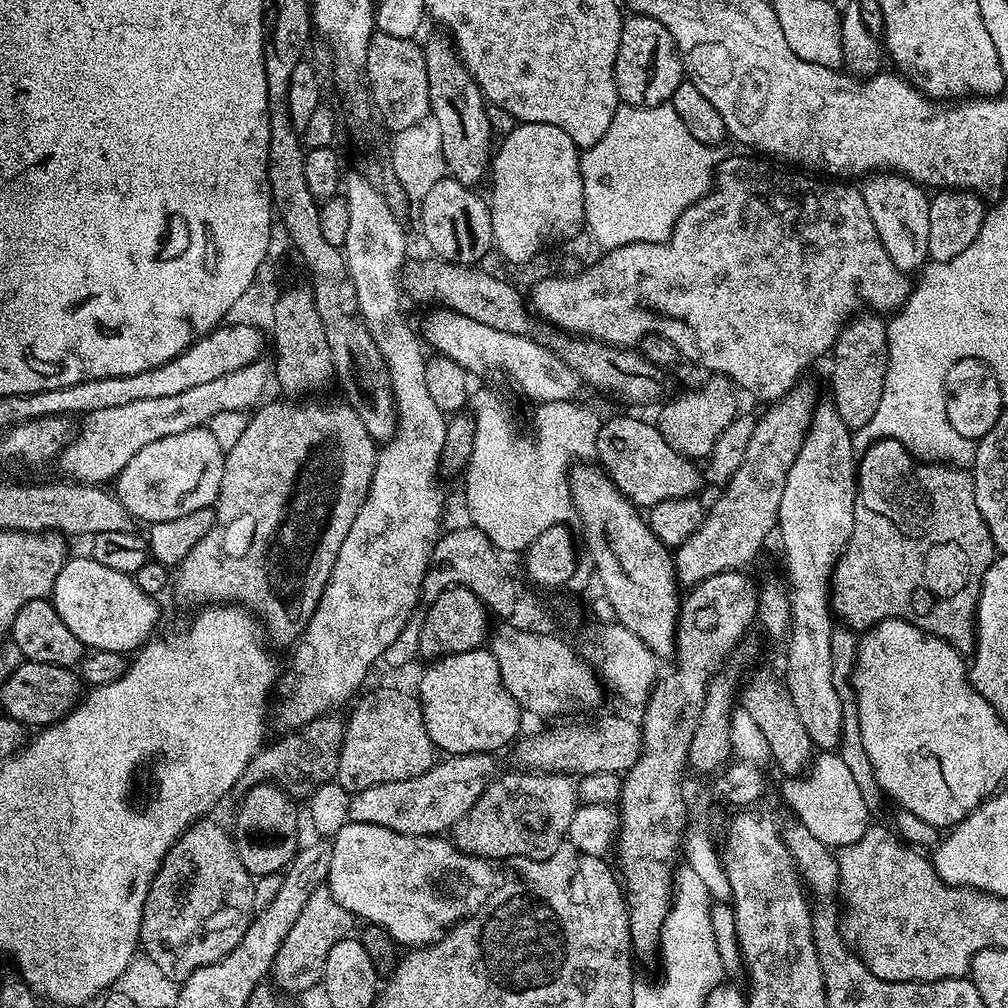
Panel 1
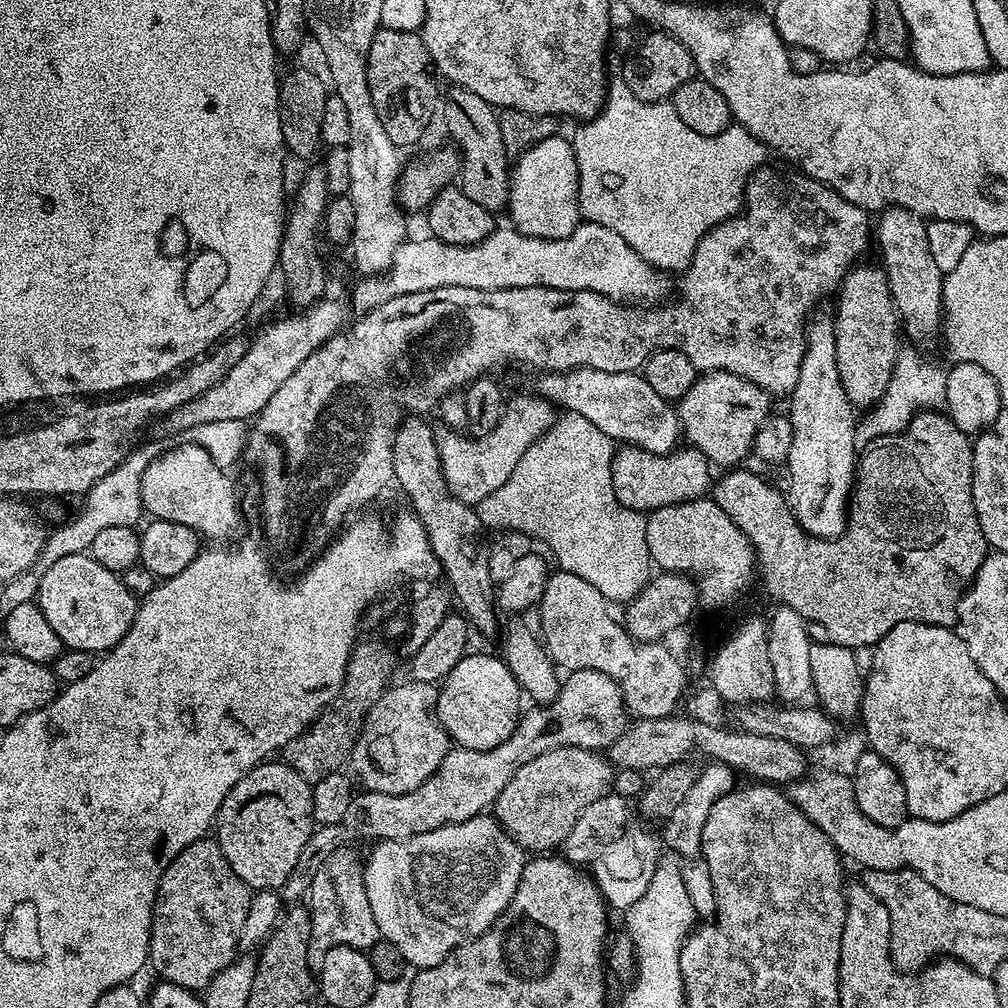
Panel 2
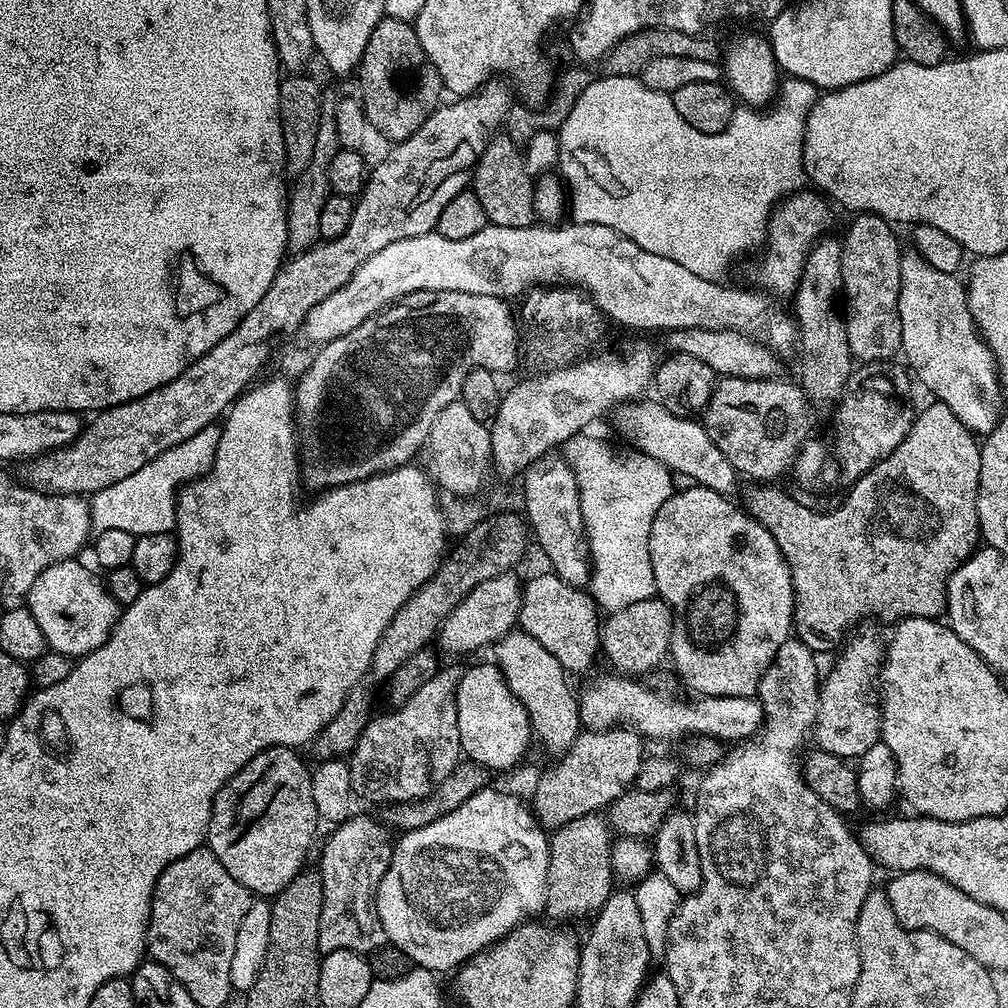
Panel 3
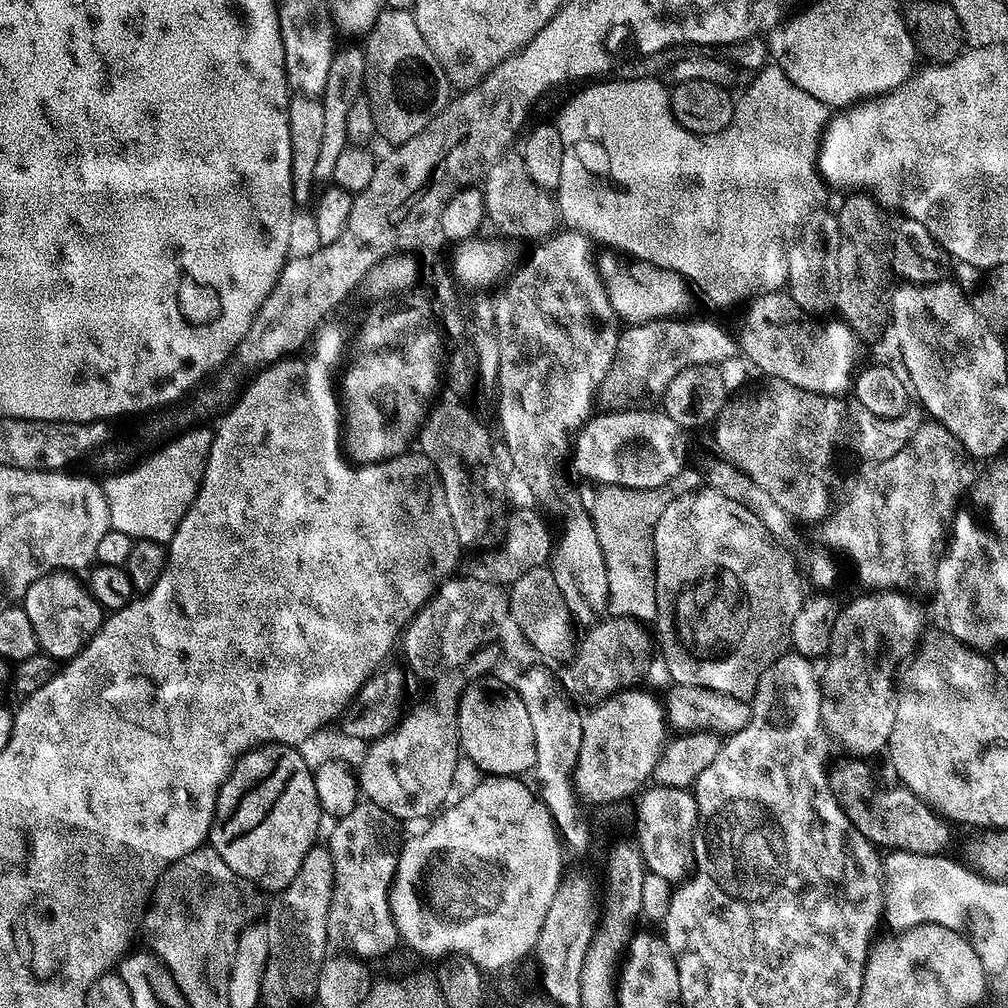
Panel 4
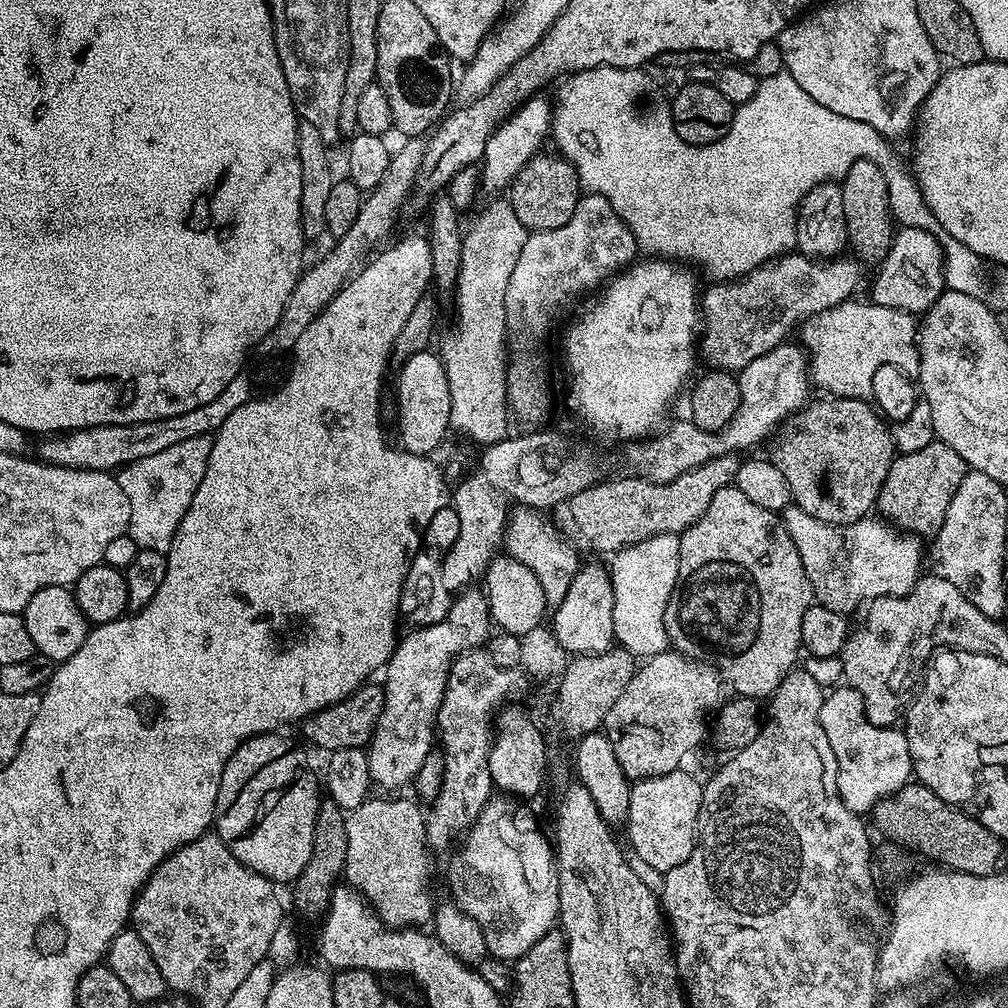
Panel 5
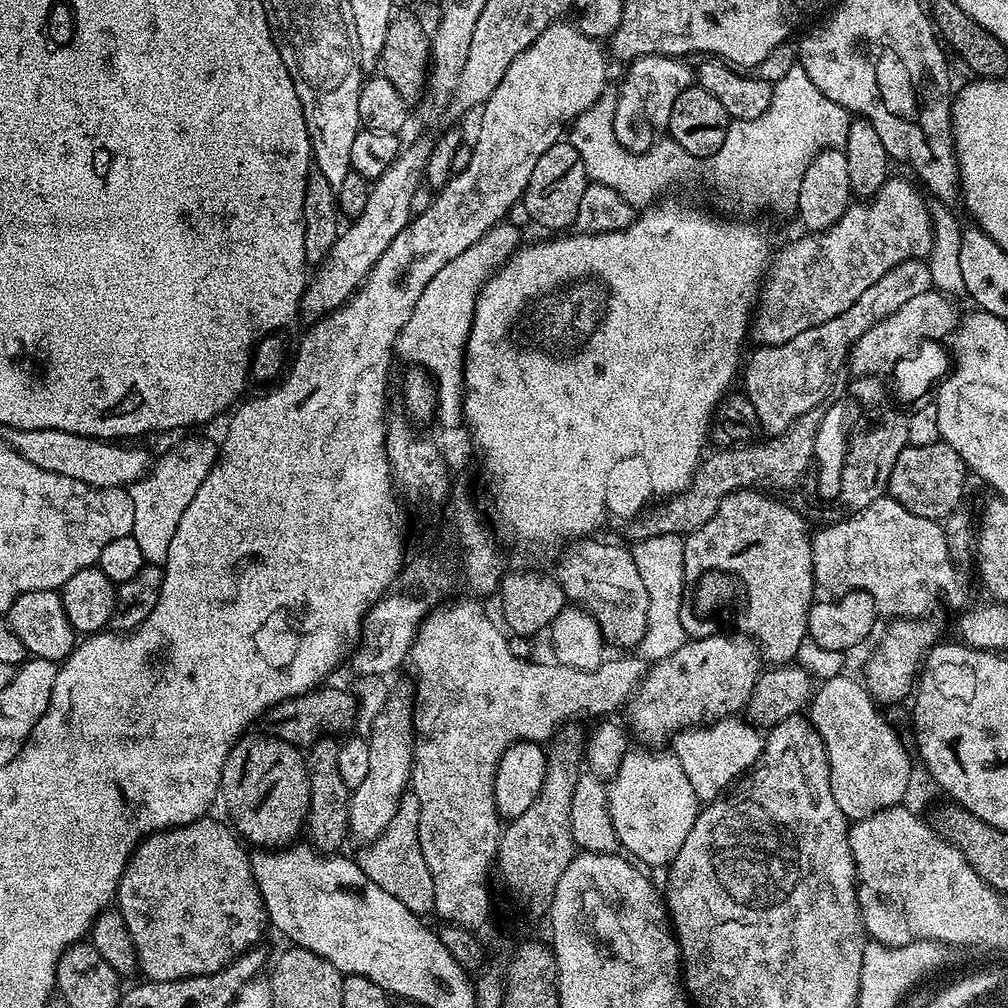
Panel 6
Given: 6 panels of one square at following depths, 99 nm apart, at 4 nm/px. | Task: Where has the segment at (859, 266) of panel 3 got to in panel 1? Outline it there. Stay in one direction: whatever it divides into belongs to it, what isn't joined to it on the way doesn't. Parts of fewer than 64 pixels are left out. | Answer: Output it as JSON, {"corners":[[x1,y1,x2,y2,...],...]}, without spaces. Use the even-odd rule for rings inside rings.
{"corners":[[864,310,853,315,852,319,844,325,844,329,837,334,836,344,830,353,832,360,832,396,830,403,838,410,842,422,853,430,866,426,870,418,878,410,878,402,882,402,882,386,886,382,886,366,888,365,888,325,885,317]]}

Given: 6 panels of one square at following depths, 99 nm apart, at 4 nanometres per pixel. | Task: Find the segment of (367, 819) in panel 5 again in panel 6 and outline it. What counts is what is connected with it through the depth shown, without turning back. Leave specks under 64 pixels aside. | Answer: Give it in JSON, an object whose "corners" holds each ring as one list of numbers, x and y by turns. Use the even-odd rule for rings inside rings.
{"corners":[[405,792,400,800,400,809,390,818,390,826,382,830,377,840,368,844,364,852,358,856,360,869,386,894,394,894,406,910,417,914,431,913,434,909,434,878,430,878,430,866,426,866,426,858,422,858,422,846,418,842,418,826,420,825,420,803,411,792]]}

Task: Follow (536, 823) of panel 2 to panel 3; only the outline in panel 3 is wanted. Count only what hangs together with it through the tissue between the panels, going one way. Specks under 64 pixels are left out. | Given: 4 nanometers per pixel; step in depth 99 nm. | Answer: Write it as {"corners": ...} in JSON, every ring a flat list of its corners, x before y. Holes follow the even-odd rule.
{"corners":[[627,727,607,728,601,732,584,730,561,755,549,772,540,776,530,808,545,829,555,830,591,812,599,813,636,782,640,764,646,759,645,741,639,732]]}

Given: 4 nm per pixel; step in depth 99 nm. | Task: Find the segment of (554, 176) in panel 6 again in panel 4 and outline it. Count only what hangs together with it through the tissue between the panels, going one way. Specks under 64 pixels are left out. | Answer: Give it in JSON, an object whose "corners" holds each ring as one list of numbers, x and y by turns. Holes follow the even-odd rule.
{"corners":[[516,150,509,151,500,157,491,168,488,169,483,181,484,201,488,211,487,219,492,220,508,236,517,236,520,240,532,240,539,242,555,233,561,227,560,205,556,201,555,195,551,191,544,189,534,182,527,168,524,165,521,153]]}

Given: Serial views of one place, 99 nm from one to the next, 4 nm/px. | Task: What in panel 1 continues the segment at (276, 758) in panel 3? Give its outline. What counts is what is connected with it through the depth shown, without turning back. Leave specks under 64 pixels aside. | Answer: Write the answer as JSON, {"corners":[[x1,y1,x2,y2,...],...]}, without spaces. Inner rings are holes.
{"corners":[[276,782,256,784,249,792,243,793,241,800,244,801,236,816,234,839,238,858,242,858,242,866,246,866,246,870,254,878,275,872,283,873,296,856,296,808,292,805,291,798,293,799]]}

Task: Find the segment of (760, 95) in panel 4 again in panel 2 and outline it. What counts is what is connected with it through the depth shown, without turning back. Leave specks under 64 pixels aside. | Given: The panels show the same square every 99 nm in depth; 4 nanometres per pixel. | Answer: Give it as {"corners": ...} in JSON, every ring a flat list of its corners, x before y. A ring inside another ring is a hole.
{"corners":[[622,78,613,79,609,83,608,95,604,97,604,107,600,109,599,114,593,116,591,120,583,121,577,128,580,129,577,130,576,137,572,136,570,141,577,158,581,217,587,223,601,224,606,226,606,230,614,230,614,234,618,234,618,238,622,238,622,242,626,242,626,246,630,246,630,250,639,254,647,264,668,274,673,274,672,272,676,272,675,274,683,273,684,269,690,266,690,262,694,258,694,250,703,236,714,225,721,224,722,221,730,219,743,209,744,188,748,185,748,177,753,172,765,167,767,160,764,159,770,156,770,149,761,140,754,138,754,134,750,134,745,128,739,126,730,126,717,136,697,134,694,130,690,130,690,126,686,126,686,122,682,122,682,118,678,118,678,114,672,109,671,103,651,104,634,98,634,94,630,94,630,86,626,86,626,82]]}

